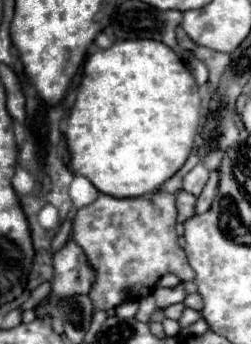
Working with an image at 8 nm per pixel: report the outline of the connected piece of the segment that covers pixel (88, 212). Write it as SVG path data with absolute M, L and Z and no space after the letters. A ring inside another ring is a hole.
M156 193L156 195L144 195L144 197L128 197L128 199L116 199L112 195L100 195L94 203L82 207L74 217L74 233L72 239L86 251L92 267L96 269L96 283L90 291L90 299L94 301L94 309L114 309L124 299L140 299L154 291L156 281L166 275L174 273L180 277L180 281L192 281L194 271L188 265L186 253L178 247L178 235L176 235L176 193Z

